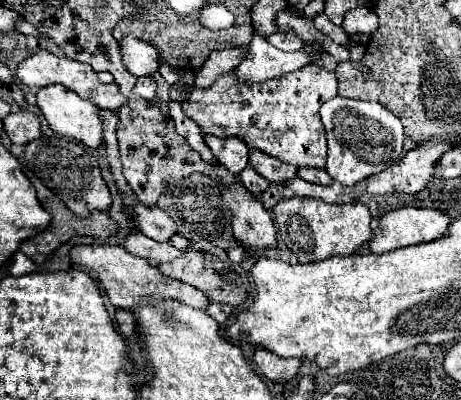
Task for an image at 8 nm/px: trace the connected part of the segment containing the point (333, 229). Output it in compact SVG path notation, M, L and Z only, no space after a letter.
M291 197L281 199L273 207L279 235L299 263L315 263L333 255L353 255L359 247L365 247L371 237L371 215L363 203L329 205L321 199Z

